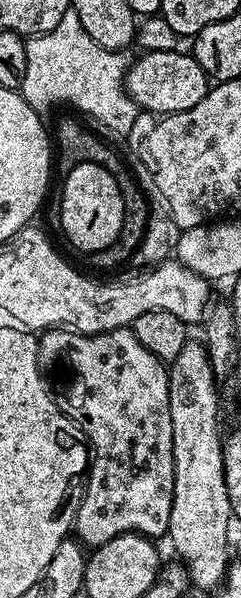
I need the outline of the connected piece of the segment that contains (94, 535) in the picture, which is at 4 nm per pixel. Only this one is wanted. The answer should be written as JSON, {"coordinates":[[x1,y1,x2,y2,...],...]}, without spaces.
{"coordinates":[[131,327,96,332,92,336,75,330,48,330,39,341,41,361,72,364,74,379,68,380,68,396,72,396,74,407,71,418,87,436,90,445,90,467,84,495,76,511,75,539,94,549,110,542,110,538,131,532,149,538,163,537,170,526,174,494,170,386,165,361,150,354,150,350,138,342]]}

